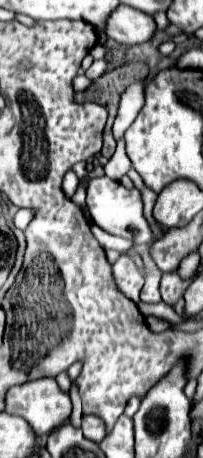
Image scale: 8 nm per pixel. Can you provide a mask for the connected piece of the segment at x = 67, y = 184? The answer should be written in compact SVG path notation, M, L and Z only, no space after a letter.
M70 170L70 172L64 176L62 190L64 190L64 194L66 194L68 198L72 198L72 194L74 194L74 190L76 190L76 186L78 186L78 176Z

